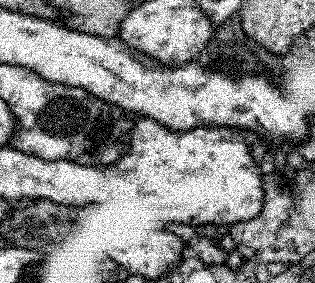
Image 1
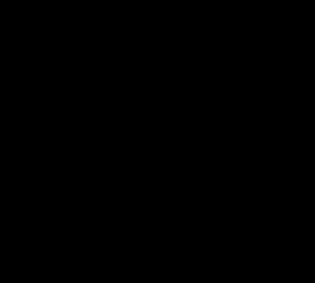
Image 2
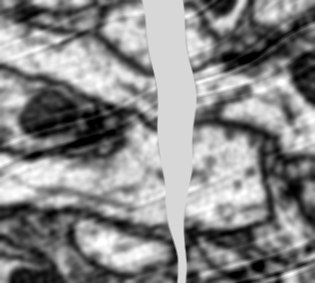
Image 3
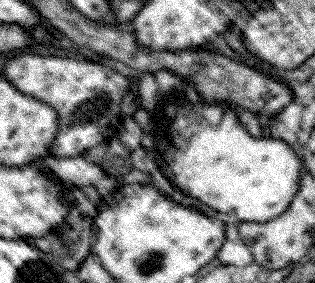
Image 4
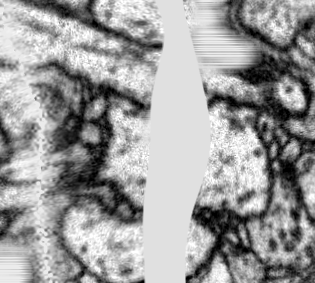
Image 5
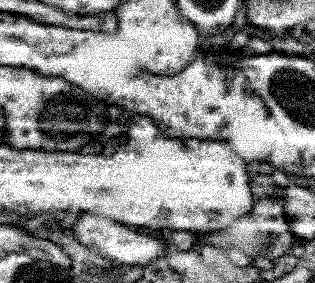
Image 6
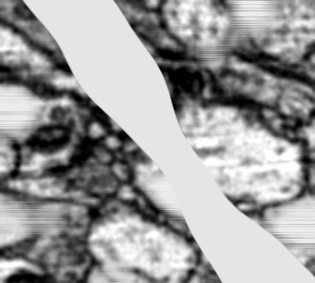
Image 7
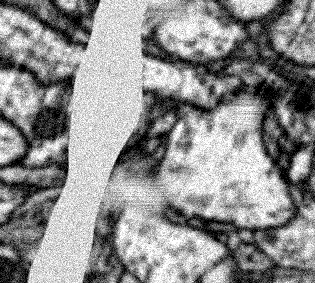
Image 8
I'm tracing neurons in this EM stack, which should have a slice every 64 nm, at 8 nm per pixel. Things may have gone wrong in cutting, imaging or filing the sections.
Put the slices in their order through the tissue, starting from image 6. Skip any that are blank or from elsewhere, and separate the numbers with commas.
6, 3, 1, 5, 8, 7, 4

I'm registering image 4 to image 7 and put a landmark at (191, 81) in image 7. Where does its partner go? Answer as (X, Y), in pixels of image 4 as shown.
(176, 82)

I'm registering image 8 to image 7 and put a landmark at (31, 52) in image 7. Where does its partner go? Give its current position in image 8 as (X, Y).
(43, 36)

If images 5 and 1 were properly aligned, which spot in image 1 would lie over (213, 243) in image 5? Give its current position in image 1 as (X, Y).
(192, 247)

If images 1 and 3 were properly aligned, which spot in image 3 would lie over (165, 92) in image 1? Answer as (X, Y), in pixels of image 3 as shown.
(146, 87)

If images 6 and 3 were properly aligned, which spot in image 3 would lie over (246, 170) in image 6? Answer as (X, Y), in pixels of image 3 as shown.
(260, 169)

